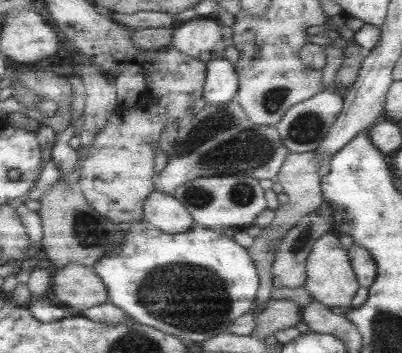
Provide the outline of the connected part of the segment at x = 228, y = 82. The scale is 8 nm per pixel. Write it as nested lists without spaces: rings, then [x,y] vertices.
[[[225,57],[209,64],[208,83],[205,87],[204,103],[223,105],[237,96],[238,77],[235,66]]]

